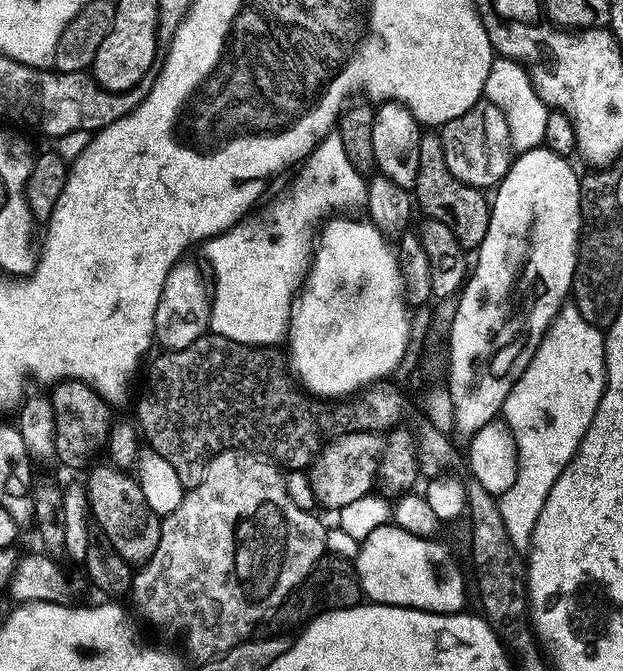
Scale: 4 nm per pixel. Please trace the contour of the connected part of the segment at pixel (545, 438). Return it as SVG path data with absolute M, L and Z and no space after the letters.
M565 303L546 330L538 350L534 350L534 358L530 358L526 370L522 370L518 382L514 382L510 394L506 394L502 418L516 442L516 480L510 485L510 490L499 496L496 505L502 514L506 534L510 534L510 542L514 542L514 550L521 554L532 547L534 525L538 523L538 514L542 514L542 506L546 506L550 486L558 482L558 474L562 474L574 458L598 410L598 402L604 393L604 338L605 333L601 329L582 318L575 303Z

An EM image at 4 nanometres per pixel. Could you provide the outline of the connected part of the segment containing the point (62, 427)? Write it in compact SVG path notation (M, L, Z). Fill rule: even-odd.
M61 380L51 389L50 399L54 406L56 423L56 457L59 463L84 464L91 452L96 452L108 443L114 423L113 409L95 390L80 380Z

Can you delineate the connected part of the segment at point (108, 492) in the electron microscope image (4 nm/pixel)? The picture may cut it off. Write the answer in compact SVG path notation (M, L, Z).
M103 467L94 469L86 479L91 519L100 523L100 528L104 531L103 539L108 541L126 563L143 566L154 554L154 550L158 550L161 517L147 505L136 478L119 468Z

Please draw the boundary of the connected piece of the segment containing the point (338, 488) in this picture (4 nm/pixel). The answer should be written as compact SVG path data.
M344 432L337 440L329 439L317 452L315 460L310 465L312 472L312 492L316 500L324 508L339 510L358 498L369 495L373 491L376 482L376 471L379 466L379 458L383 452L385 441L374 432Z

